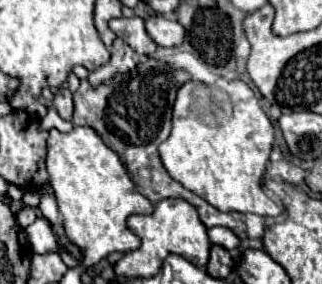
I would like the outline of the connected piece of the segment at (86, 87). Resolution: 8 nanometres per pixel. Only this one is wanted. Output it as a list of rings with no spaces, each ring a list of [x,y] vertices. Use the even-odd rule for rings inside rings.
[[[147,56],[145,60],[141,60],[135,66],[135,70],[131,70],[131,76],[117,76],[115,82],[111,82],[111,84],[99,84],[97,88],[93,88],[89,84],[89,80],[81,80],[79,90],[73,94],[73,102],[75,102],[73,124],[95,128],[97,134],[103,138],[103,142],[125,164],[137,190],[145,198],[149,198],[153,204],[157,204],[159,200],[165,200],[165,198],[183,198],[197,208],[199,218],[207,228],[227,226],[241,240],[245,240],[247,238],[245,214],[219,212],[217,208],[213,208],[207,200],[203,200],[195,192],[185,190],[179,182],[175,182],[167,174],[167,170],[157,154],[157,146],[163,140],[167,140],[167,136],[171,132],[171,112],[173,112],[175,96],[179,90],[179,82],[175,76],[177,76],[177,70],[171,68],[167,62]],[[153,110],[159,110],[159,114],[155,114]]]

